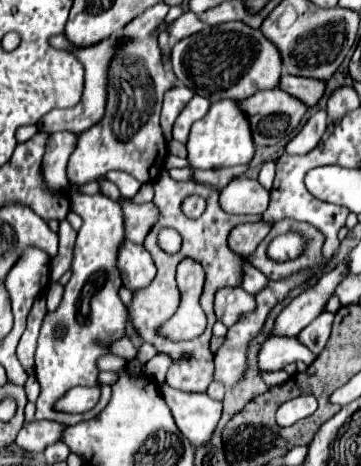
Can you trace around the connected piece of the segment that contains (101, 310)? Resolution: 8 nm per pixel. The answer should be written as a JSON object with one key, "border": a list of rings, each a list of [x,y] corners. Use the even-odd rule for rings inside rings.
{"border":[[[71,192],[71,210],[83,218],[83,226],[79,230],[75,250],[73,250],[73,264],[71,264],[71,280],[65,286],[63,300],[55,312],[47,312],[37,352],[35,352],[35,374],[41,384],[41,394],[37,398],[37,412],[35,420],[51,420],[59,422],[63,426],[73,426],[83,420],[91,420],[109,404],[111,398],[111,386],[101,386],[97,382],[97,358],[107,354],[105,348],[97,344],[97,340],[113,342],[125,336],[125,324],[127,324],[127,308],[119,300],[119,270],[117,270],[117,250],[123,242],[123,214],[117,202],[111,202],[109,198],[101,194],[79,194]],[[57,326],[67,328],[67,336],[63,340],[57,340],[53,336],[53,330]],[[73,386],[101,386],[101,398],[99,404],[83,414],[59,414],[53,410],[53,404],[57,398],[61,398],[67,390]]]}

